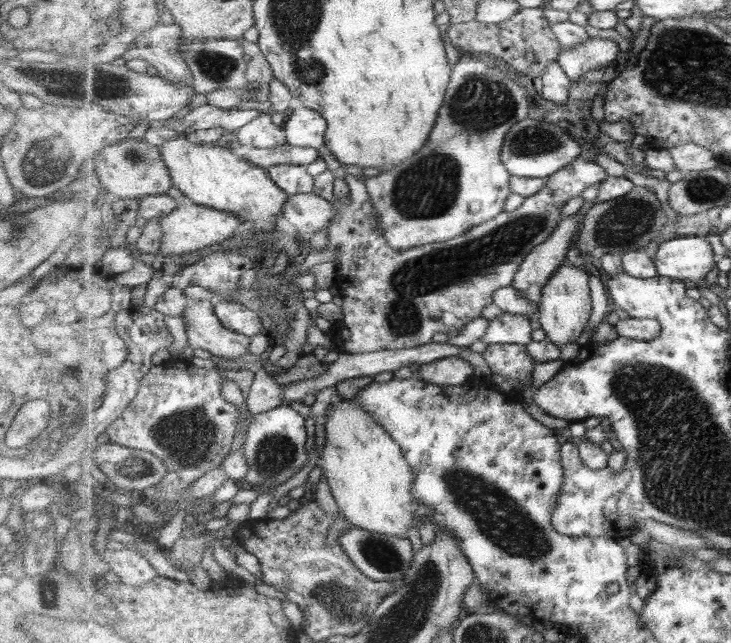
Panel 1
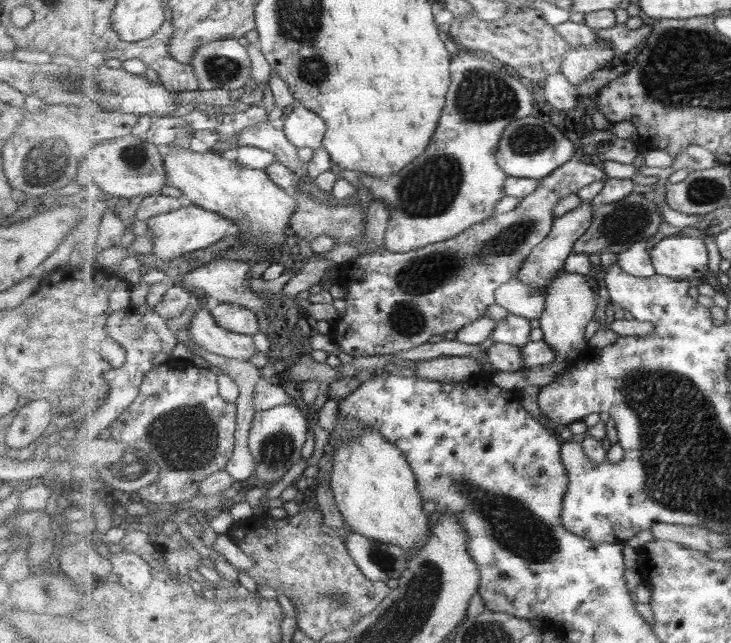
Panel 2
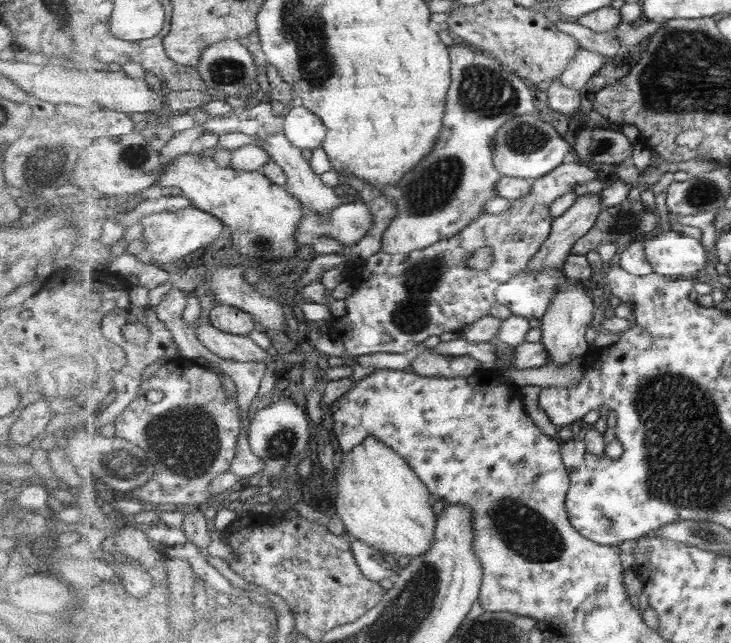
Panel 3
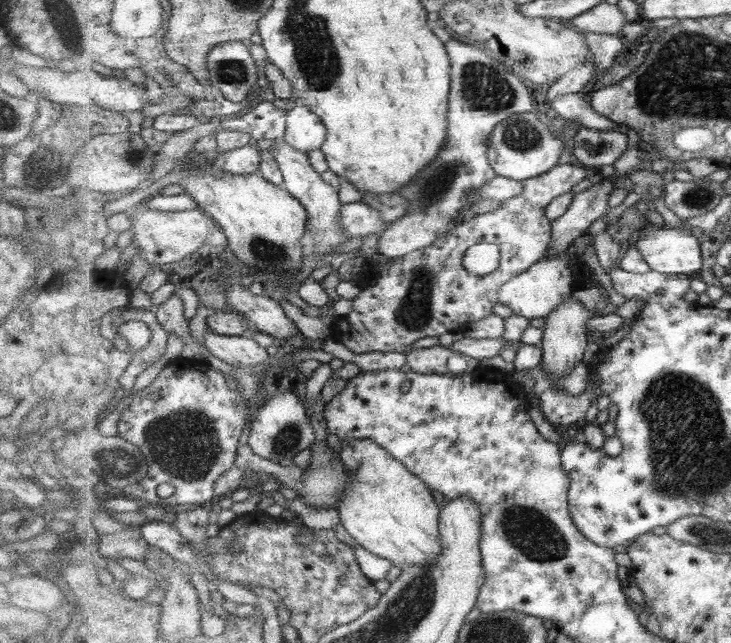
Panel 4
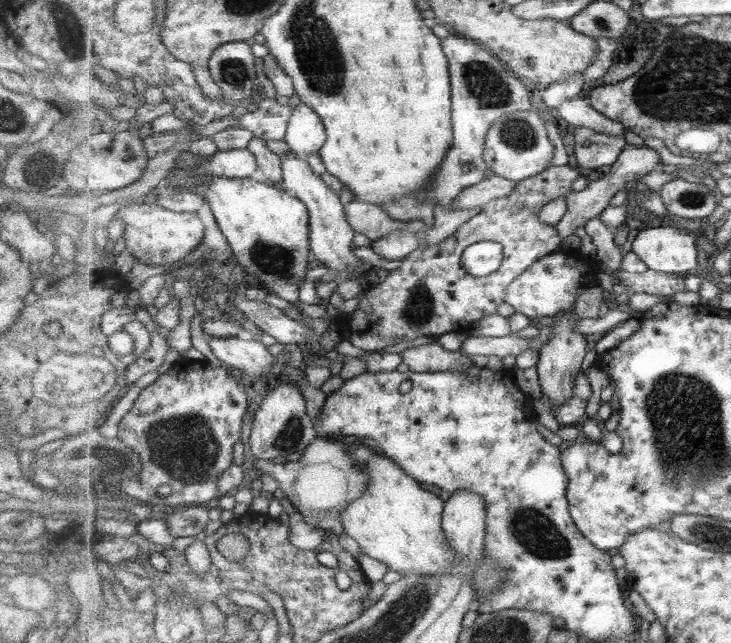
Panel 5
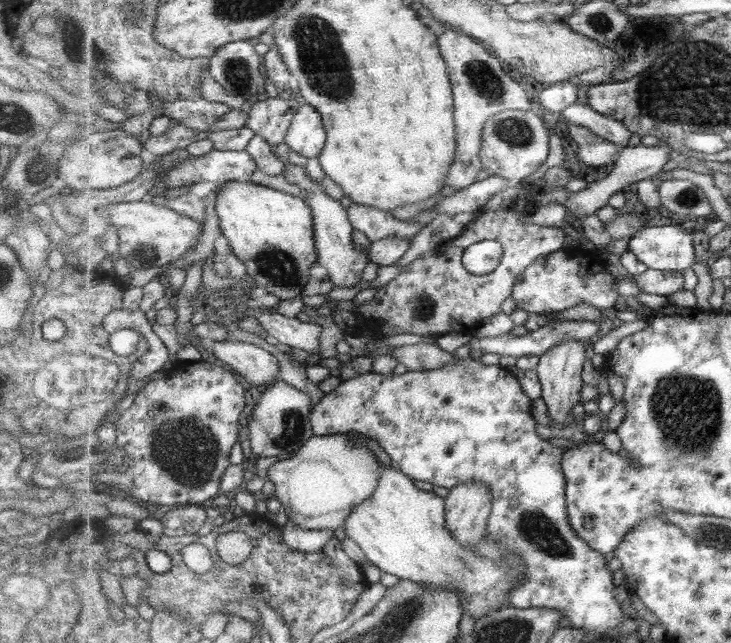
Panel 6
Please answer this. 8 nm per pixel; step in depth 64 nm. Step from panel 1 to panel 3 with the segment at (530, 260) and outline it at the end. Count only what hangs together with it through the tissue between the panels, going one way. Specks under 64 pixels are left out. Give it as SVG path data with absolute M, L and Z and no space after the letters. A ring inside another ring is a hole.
M601 193L578 196L566 212L552 220L552 234L541 246L527 271L561 268L567 256L572 254L573 245L595 227L599 214L605 208Z

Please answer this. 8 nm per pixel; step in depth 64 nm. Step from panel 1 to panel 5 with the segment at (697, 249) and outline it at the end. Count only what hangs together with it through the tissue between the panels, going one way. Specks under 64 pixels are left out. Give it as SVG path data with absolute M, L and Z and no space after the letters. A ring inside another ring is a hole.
M661 226L635 233L627 248L653 270L660 273L686 275L699 264L697 233Z

